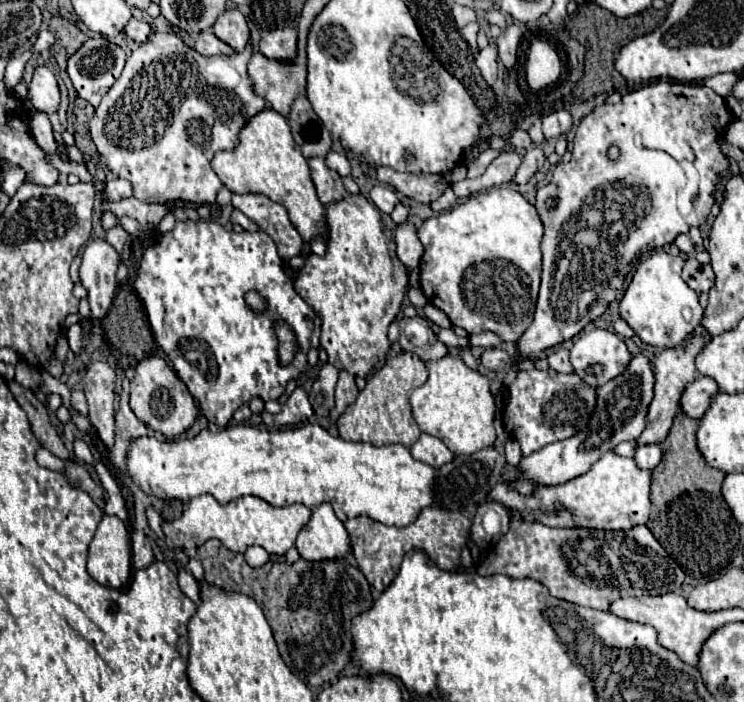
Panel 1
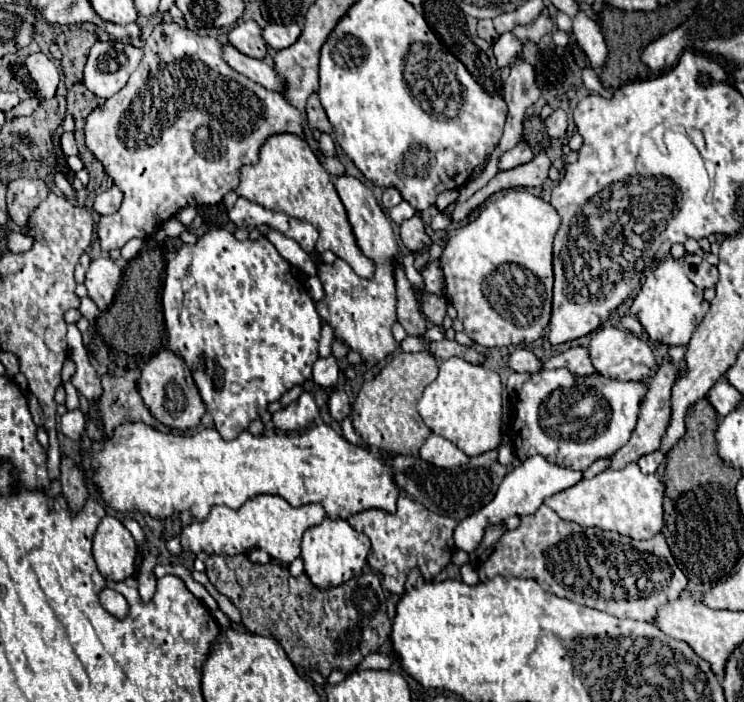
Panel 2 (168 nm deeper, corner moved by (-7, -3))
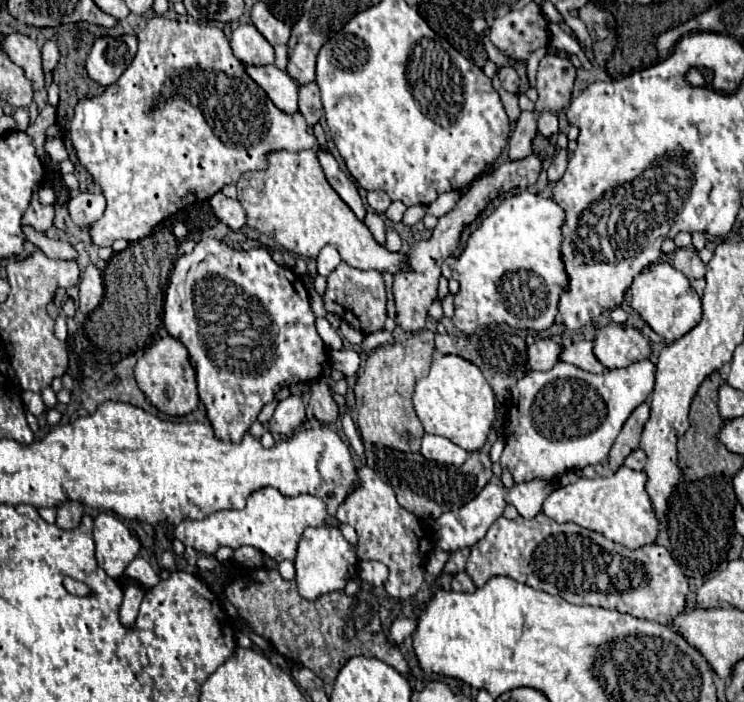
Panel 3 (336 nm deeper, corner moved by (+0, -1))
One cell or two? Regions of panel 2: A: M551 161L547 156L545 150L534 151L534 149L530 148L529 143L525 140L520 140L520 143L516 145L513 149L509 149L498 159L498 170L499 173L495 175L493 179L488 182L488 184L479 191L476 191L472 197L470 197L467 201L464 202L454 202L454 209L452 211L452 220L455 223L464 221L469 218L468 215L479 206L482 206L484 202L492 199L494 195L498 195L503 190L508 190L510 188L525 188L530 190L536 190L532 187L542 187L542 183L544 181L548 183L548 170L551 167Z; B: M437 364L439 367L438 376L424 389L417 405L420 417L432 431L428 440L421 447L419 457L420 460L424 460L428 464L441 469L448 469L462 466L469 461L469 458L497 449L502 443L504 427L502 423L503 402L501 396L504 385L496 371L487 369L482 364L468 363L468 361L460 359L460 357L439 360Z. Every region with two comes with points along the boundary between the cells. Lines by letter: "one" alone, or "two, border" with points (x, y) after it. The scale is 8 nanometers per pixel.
A: two, border (535, 153), (526, 162), (508, 170), (499, 171)
B: two, border (432, 433), (444, 436), (469, 457)

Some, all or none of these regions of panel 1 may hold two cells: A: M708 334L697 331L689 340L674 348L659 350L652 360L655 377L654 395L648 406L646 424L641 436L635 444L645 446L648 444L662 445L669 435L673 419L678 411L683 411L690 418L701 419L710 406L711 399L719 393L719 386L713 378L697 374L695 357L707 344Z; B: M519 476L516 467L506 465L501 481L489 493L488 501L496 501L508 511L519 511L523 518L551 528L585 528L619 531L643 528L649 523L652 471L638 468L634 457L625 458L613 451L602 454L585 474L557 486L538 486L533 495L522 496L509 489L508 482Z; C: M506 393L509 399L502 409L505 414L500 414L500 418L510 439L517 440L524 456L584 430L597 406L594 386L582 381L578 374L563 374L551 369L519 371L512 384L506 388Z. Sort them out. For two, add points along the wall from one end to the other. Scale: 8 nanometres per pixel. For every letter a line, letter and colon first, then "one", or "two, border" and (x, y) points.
A: two, border (697, 374), (682, 391), (679, 398), (680, 410)
B: one
C: one

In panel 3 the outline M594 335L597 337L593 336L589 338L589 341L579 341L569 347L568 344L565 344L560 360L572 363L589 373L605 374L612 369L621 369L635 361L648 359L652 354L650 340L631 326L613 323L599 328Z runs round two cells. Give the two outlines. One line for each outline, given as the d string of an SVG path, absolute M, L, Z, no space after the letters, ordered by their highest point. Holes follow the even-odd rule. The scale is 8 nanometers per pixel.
M613 323L599 328L594 335L594 355L609 370L627 367L652 354L650 340L631 326Z
M589 338L589 341L579 341L573 345L565 344L564 349L560 355L561 361L572 363L576 367L580 367L589 373L605 374L609 370L608 367L601 364L594 355L594 340Z

